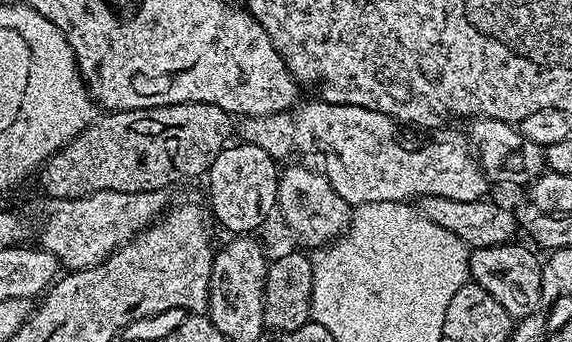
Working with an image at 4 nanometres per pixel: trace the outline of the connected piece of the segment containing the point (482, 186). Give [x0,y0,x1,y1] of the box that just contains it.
[241,101,488,205]

